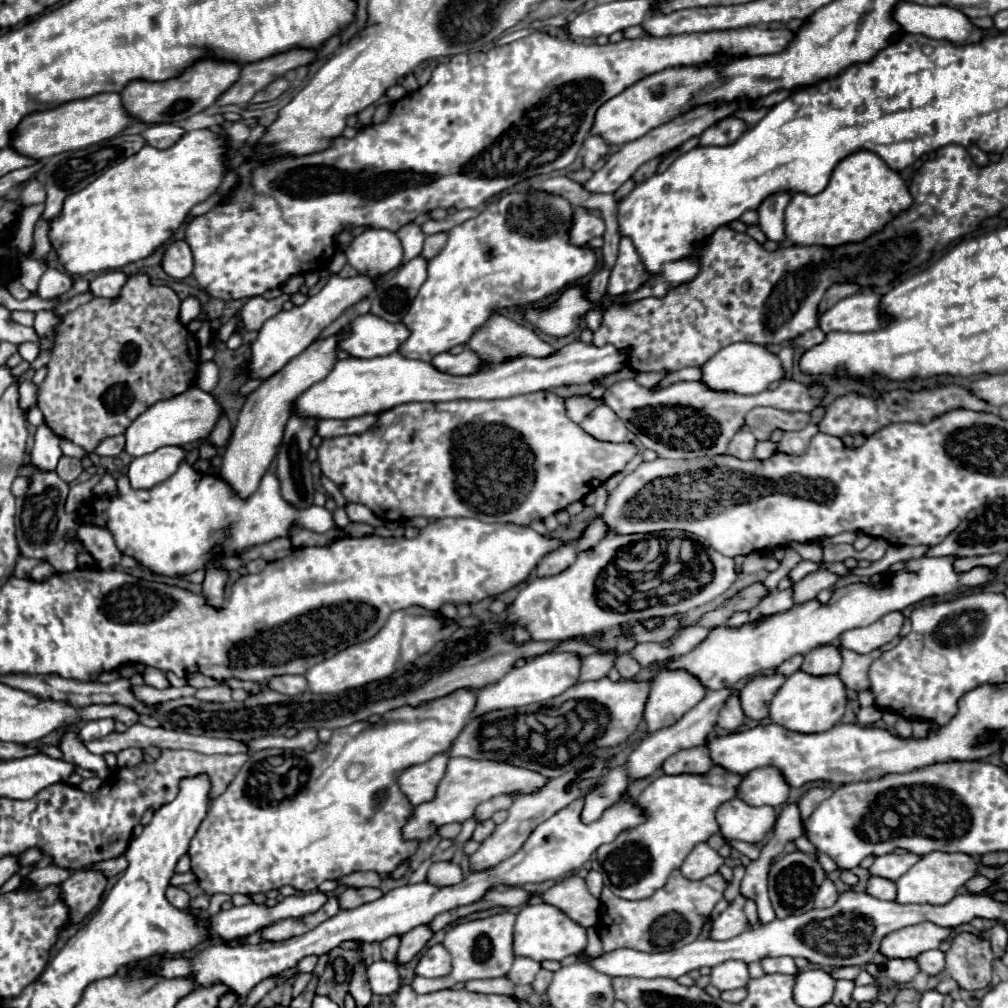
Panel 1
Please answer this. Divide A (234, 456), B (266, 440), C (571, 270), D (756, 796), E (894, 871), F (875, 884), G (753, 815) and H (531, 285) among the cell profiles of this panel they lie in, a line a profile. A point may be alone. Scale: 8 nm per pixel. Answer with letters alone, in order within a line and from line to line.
A B
C H
D
E
F
G

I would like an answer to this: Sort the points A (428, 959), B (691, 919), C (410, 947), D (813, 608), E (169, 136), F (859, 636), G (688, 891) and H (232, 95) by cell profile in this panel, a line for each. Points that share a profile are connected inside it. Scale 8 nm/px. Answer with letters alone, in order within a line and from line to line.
A
B G
C
D
E
F
H

